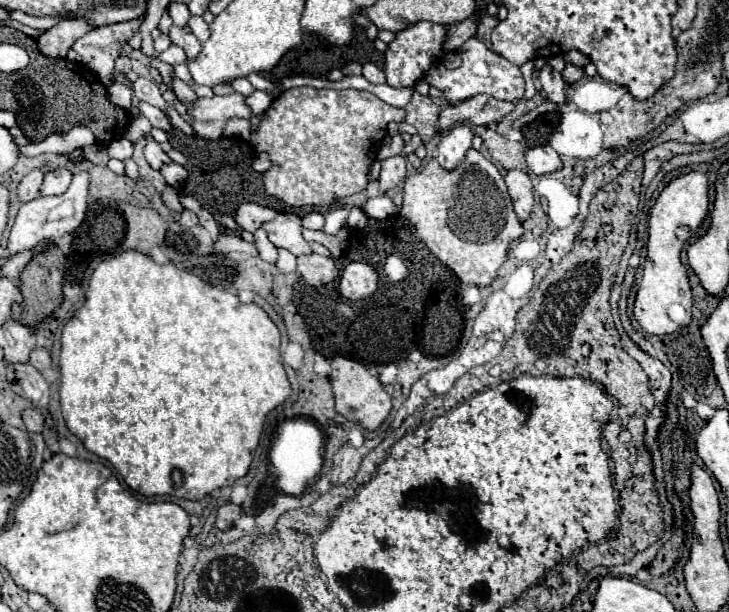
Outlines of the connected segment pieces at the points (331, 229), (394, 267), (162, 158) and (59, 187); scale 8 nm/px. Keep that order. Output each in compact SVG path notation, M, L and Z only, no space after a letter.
M346 209L330 211L330 213L326 215L326 225L324 225L322 233L326 233L326 235L334 235L334 233L346 223L346 217L348 217L348 211L346 211Z
M388 255L388 257L386 257L382 271L386 273L386 277L388 277L392 283L400 283L400 281L406 277L406 267L404 267L402 259L396 257L396 255Z
M148 137L148 143L146 143L146 147L144 147L144 155L146 155L146 161L150 163L150 167L152 169L162 169L164 165L170 165L172 163L172 159L160 149L160 145L152 139L152 137Z
M56 169L44 175L44 183L40 195L62 195L72 181L72 173L68 169Z

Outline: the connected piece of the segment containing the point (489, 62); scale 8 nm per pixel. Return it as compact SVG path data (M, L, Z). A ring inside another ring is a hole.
M472 37L462 45L458 53L462 58L462 65L458 69L448 69L443 64L436 63L436 65L432 65L432 69L428 69L428 73L424 73L424 81L432 87L438 87L448 105L456 105L456 103L466 101L466 99L474 97L478 93L486 93L494 99L512 101L512 103L522 99L522 95L524 95L524 77L522 77L520 69L516 65L512 65L510 61L506 61L504 57L500 57L498 53L490 51L486 47L486 43Z

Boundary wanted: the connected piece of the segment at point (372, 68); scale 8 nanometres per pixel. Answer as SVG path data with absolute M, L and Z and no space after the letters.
M364 63L364 65L362 65L362 75L364 75L366 81L370 81L370 83L374 83L374 85L380 85L380 83L386 81L384 71L378 69L374 63Z

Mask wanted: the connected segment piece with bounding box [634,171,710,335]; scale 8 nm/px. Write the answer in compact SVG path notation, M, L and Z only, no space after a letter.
M690 171L676 177L656 199L652 213L650 213L650 227L648 227L648 253L644 261L644 273L638 285L636 303L634 303L634 317L642 325L646 333L652 335L668 335L688 327L692 321L692 291L688 285L686 269L680 261L680 253L684 243L696 233L706 219L708 213L708 179L704 173Z

